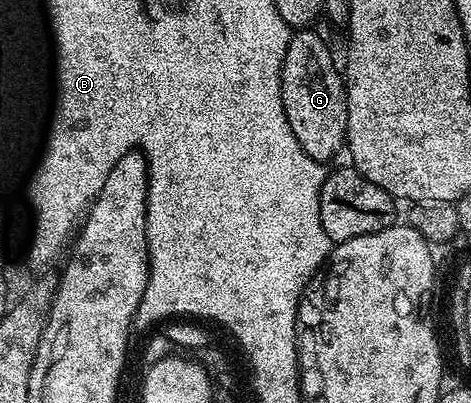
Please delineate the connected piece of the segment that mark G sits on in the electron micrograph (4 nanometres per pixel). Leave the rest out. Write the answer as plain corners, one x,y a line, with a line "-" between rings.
298,30
291,35
282,63
282,105
304,154
330,162
346,143
346,86
329,46
320,33
310,31
314,30

